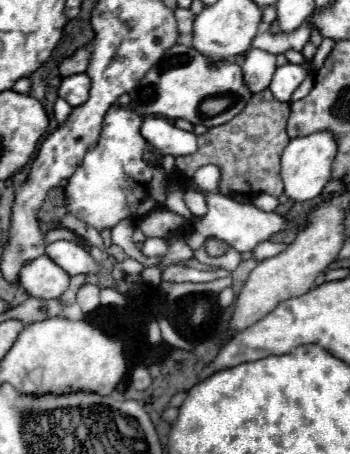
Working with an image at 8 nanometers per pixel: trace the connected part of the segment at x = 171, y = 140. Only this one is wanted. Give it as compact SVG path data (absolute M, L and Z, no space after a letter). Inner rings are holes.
M154 116L144 118L140 132L162 154L186 156L186 154L194 154L198 148L196 146L196 134L176 128L166 118L154 118Z

